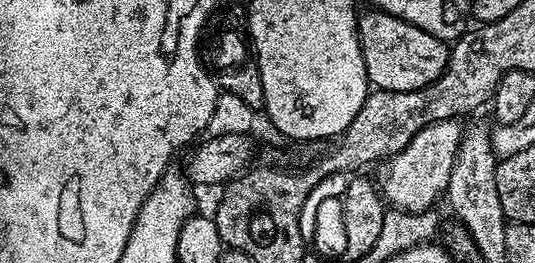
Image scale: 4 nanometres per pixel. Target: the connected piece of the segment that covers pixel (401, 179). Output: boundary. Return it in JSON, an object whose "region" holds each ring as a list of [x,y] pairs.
{"region":[[[436,120],[429,124],[401,152],[388,157],[383,196],[394,209],[424,213],[437,200],[437,192],[444,193],[453,173],[453,163],[461,145],[463,128],[457,120]]]}

